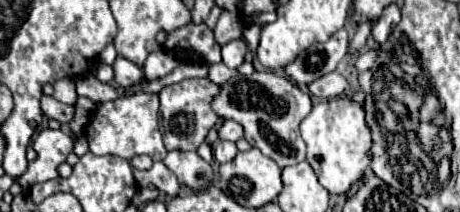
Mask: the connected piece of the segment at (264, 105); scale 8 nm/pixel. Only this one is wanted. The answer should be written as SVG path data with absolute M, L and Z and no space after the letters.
M258 73L250 77L236 75L220 85L220 93L212 99L212 109L218 117L232 119L244 127L244 139L274 159L278 167L296 165L306 159L306 145L300 137L300 121L310 113L310 95L302 93L294 83L276 73Z

